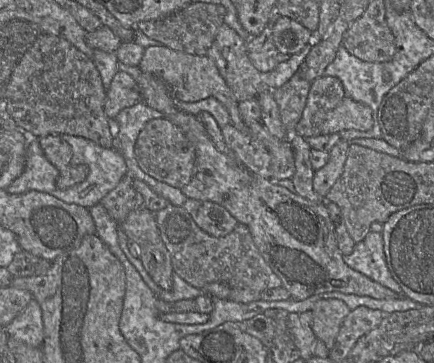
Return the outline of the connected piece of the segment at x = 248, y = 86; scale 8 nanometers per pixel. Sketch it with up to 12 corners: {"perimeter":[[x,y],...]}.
{"perimeter":[[223,23],[209,56],[238,102],[274,90],[300,69],[307,44],[273,70],[251,63],[247,41]]}

